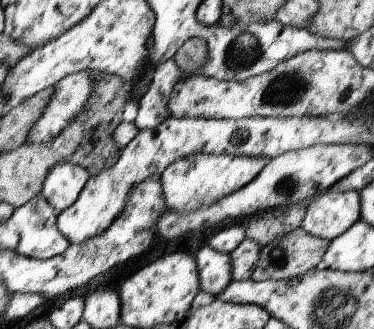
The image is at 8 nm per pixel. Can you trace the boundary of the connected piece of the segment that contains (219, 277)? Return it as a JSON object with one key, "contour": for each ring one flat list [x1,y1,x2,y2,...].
{"contour":[[203,246,196,253,202,289,214,296,220,295,233,282,232,255]]}

